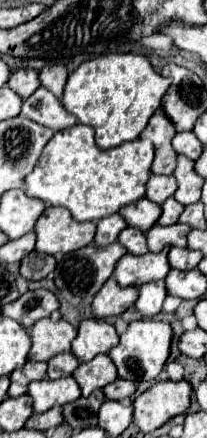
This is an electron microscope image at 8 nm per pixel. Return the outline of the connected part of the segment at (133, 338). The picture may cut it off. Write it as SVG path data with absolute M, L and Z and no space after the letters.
M154 319L132 321L128 325L128 331L120 335L120 343L108 353L118 369L118 377L134 381L134 383L144 379L146 381L156 379L170 355L170 339L172 339L172 329L164 321L154 321Z

